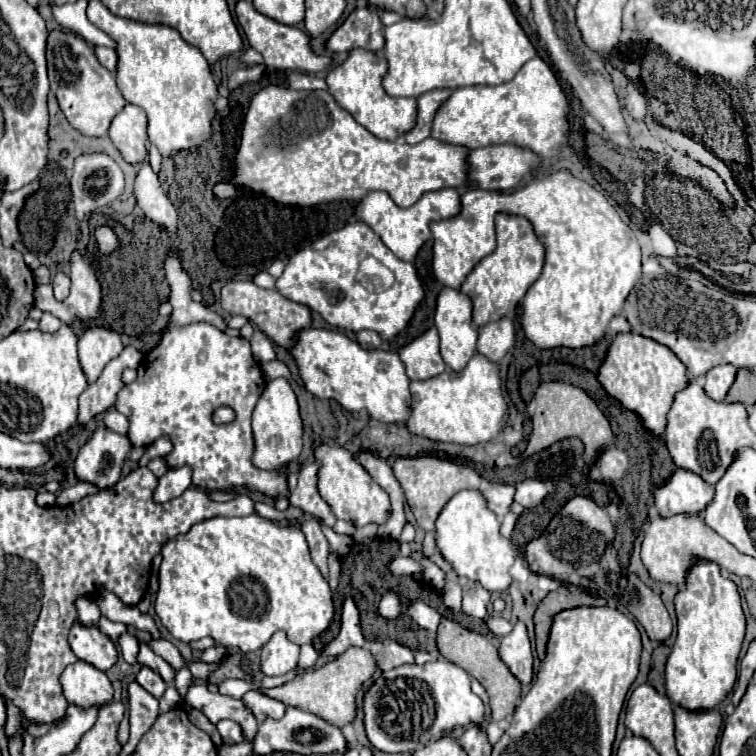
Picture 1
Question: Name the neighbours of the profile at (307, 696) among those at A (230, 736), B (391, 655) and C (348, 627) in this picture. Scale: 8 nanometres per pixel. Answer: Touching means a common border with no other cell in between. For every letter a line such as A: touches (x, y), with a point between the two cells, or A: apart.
A: apart
B: touches (374, 660)
C: touches (349, 647)

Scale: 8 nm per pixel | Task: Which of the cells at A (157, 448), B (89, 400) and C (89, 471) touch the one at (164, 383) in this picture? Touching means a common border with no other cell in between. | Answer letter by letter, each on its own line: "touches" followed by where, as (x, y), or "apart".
A: touches (170, 441)
B: touches (118, 394)
C: touches (129, 440)

